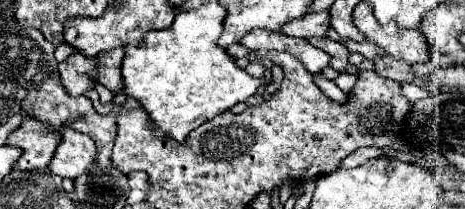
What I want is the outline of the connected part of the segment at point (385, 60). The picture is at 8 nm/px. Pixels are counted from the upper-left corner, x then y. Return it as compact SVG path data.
M388 54L376 56L376 59L374 59L374 72L378 76L382 76L382 78L400 83L410 83L415 78L415 74L410 65L402 60L394 60Z

